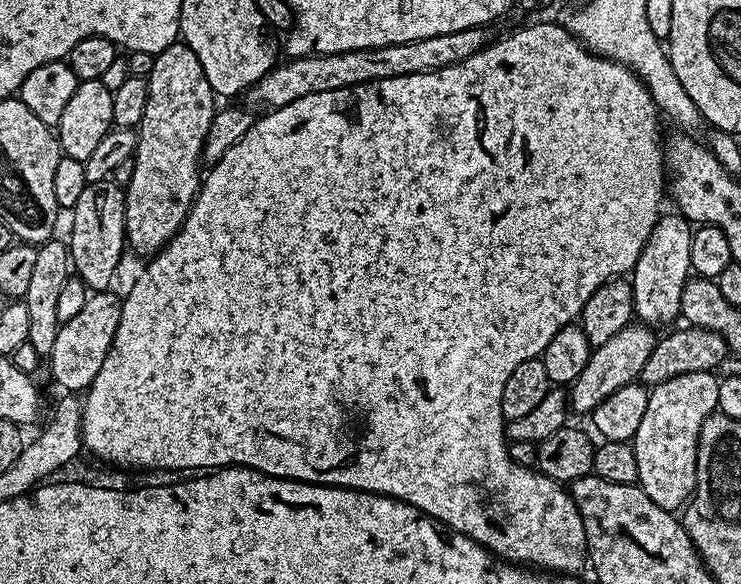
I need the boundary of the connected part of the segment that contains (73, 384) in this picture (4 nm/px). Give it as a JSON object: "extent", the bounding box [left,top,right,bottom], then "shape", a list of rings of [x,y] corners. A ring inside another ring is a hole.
{"extent":[46,290,121,394],"shape":[[[105,290],[102,292],[92,292],[88,300],[74,314],[74,318],[63,321],[58,330],[58,338],[54,338],[54,350],[46,353],[46,366],[52,371],[52,376],[56,379],[56,384],[68,394],[80,394],[89,388],[98,378],[98,370],[102,370],[102,362],[106,359],[106,354],[110,354],[110,346],[114,342],[114,334],[118,334],[118,322],[120,321],[121,297],[115,296],[115,291]]]}

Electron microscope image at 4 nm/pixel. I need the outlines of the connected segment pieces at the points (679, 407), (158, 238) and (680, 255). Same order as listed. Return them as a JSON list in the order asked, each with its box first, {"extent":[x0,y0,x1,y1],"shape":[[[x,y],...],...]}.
[{"extent":[630,372,720,510],"shape":[[[711,372],[678,374],[678,378],[651,385],[646,415],[630,441],[638,462],[638,487],[648,495],[650,502],[669,510],[680,510],[688,504],[696,486],[696,448],[700,445],[702,422],[706,422],[708,415],[718,409],[719,385],[720,380]]]},{"extent":[124,43,218,258],"shape":[[[174,43],[166,50],[155,53],[155,58],[154,68],[146,78],[146,114],[142,114],[142,122],[136,132],[136,151],[130,161],[124,188],[124,239],[127,247],[131,251],[133,248],[143,258],[155,256],[184,225],[200,190],[206,130],[210,130],[210,122],[218,111],[218,97],[212,91],[210,82],[206,82],[206,70],[202,70],[198,54],[194,54],[188,44]]]},{"extent":[630,214,693,326],"shape":[[[679,214],[661,215],[654,230],[650,230],[650,238],[646,238],[646,246],[642,246],[642,254],[630,273],[634,316],[639,323],[649,326],[675,325],[681,319],[682,290],[692,272],[690,242],[693,231],[693,225]]]}]

